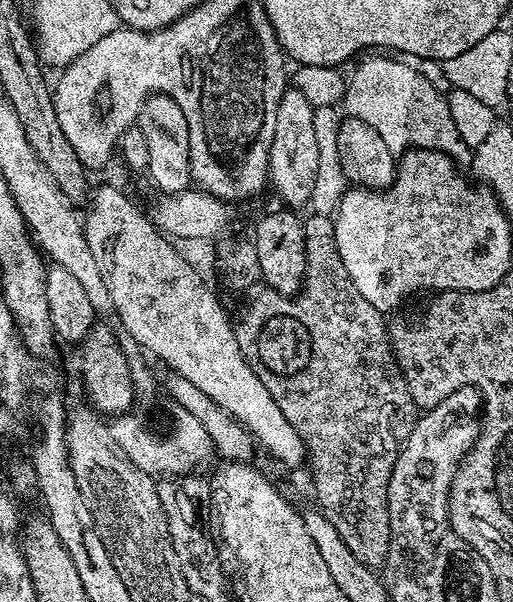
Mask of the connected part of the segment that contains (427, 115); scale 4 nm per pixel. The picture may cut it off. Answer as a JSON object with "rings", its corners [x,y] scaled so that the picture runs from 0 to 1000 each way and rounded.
{"rings":[[[762,96],[719,98],[682,125],[665,173],[671,186],[735,216],[768,257],[782,257],[793,249],[856,251],[893,272],[912,272],[920,252],[891,219],[869,159],[809,113],[789,108],[776,96]]]}

